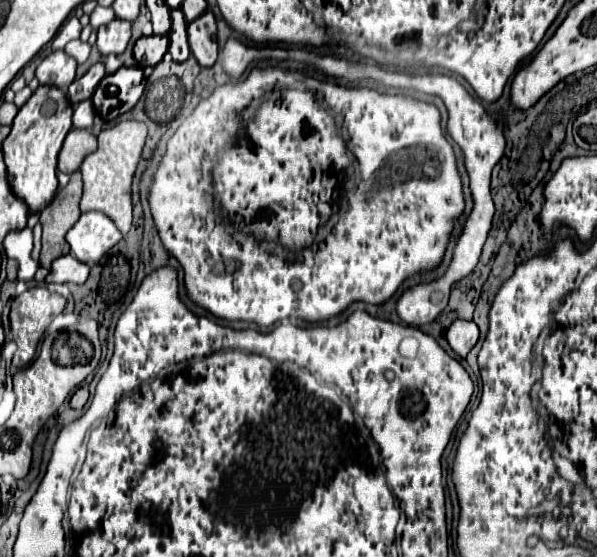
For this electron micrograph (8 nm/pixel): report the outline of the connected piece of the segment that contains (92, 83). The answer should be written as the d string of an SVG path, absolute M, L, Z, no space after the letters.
M95 63L81 79L75 79L69 85L67 97L71 103L79 103L81 99L87 99L93 95L95 87L99 85L99 81L105 77L105 65L103 63Z

